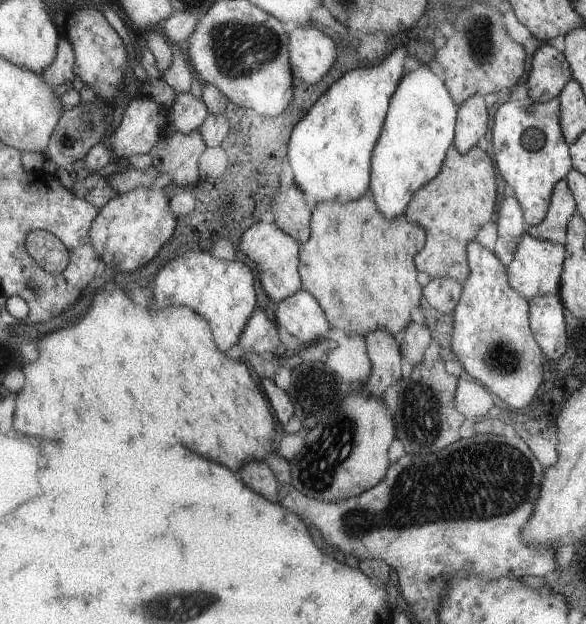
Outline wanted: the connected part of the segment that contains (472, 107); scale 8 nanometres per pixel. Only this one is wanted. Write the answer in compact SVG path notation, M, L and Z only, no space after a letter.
M475 94L460 103L454 130L453 146L464 154L480 141L482 135L486 135L488 109L486 109L482 97Z

